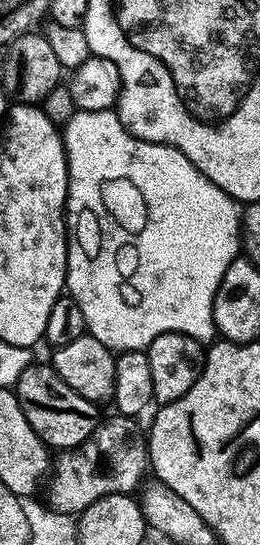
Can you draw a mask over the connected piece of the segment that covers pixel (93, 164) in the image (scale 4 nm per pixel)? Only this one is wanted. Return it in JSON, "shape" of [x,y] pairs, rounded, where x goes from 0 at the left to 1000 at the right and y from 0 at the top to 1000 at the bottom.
{"shape":[[[296,202],[242,229],[246,279],[262,284],[262,378],[254,409],[262,415],[262,510],[254,536],[315,561],[315,583],[338,587],[335,615],[377,620],[408,637],[469,646],[562,642],[608,613],[696,609],[731,620],[800,628],[835,615],[831,593],[815,582],[823,547],[854,517],[854,503],[931,462],[931,382],[888,360],[865,356],[808,327],[792,327],[681,272],[650,264],[596,264],[527,253],[462,222],[442,204],[312,206]]]}

